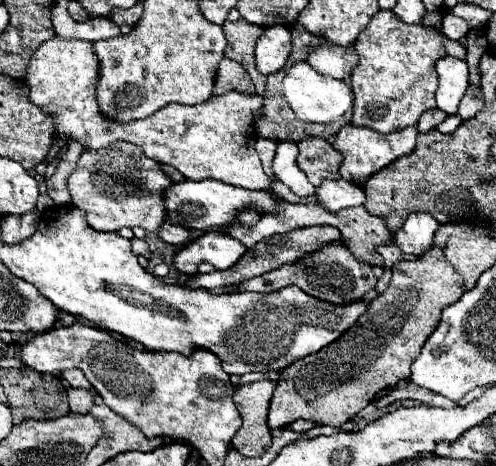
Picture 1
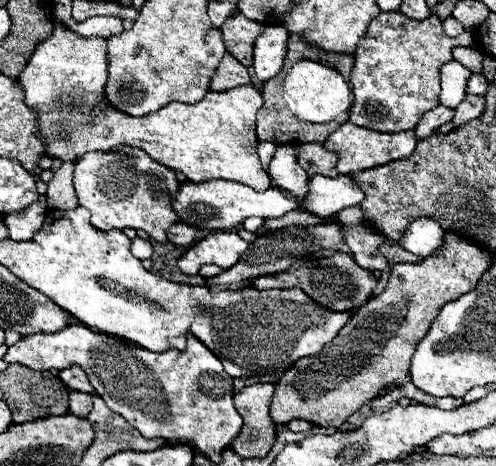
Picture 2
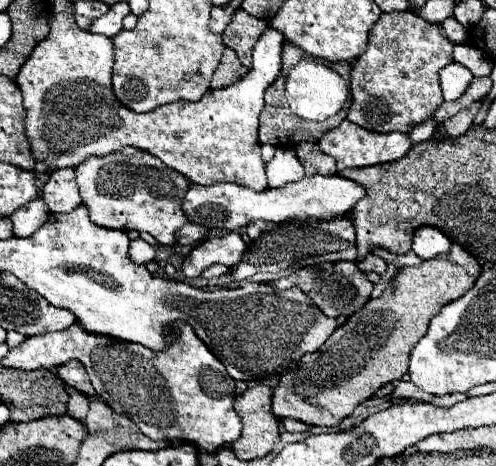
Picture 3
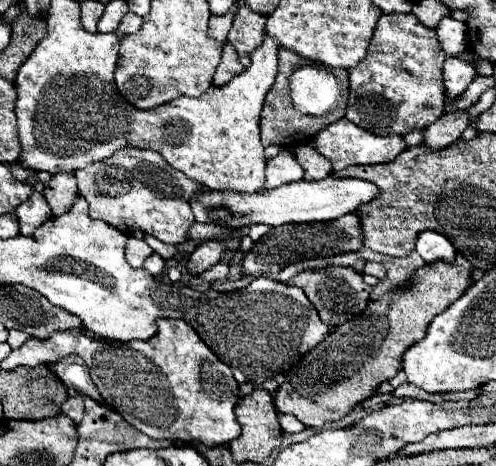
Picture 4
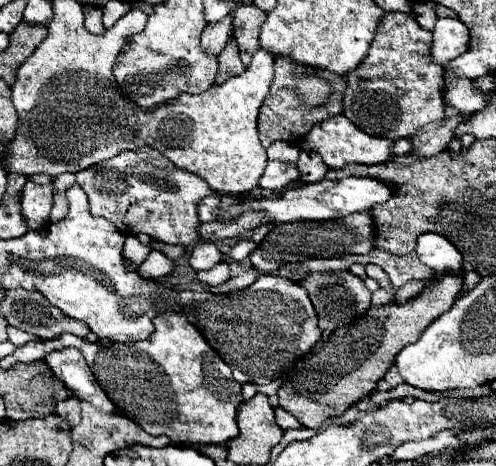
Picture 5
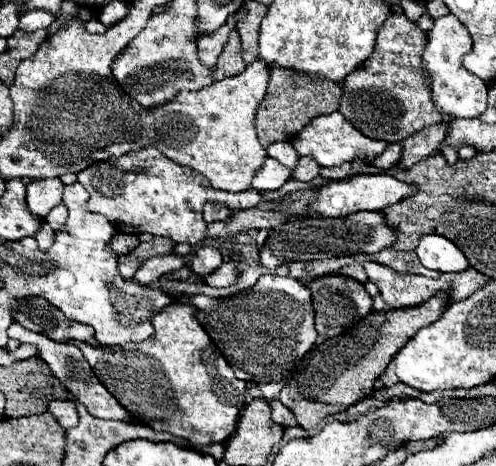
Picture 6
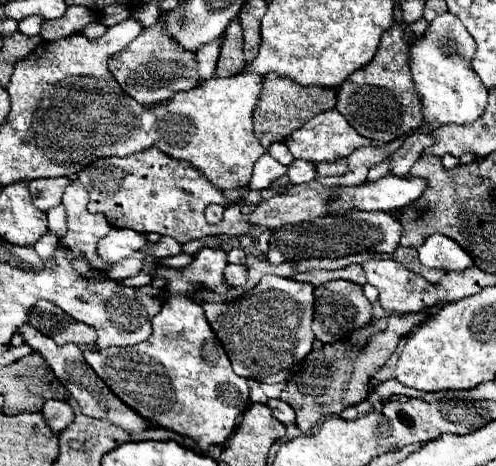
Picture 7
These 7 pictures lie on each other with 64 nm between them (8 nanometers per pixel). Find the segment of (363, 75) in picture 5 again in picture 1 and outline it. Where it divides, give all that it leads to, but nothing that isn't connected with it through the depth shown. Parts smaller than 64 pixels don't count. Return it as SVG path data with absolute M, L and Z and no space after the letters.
M380 10L368 26L360 32L358 40L354 42L354 48L360 56L358 66L352 72L352 92L354 92L354 126L366 126L382 134L390 134L392 130L400 130L406 126L418 124L418 118L430 110L436 108L434 92L436 92L436 70L434 62L442 56L446 56L444 50L444 38L438 30L426 28L422 24L404 24L402 20L396 20L390 10Z

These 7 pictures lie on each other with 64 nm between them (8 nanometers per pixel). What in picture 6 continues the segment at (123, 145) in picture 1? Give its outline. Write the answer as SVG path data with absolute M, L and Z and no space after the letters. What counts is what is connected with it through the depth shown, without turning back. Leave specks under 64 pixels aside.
M146 146L138 152L128 152L106 162L96 162L78 172L78 182L90 194L90 212L106 216L118 232L134 236L150 232L152 236L164 236L176 244L184 242L190 246L196 246L206 238L206 222L202 220L202 206L206 202L216 200L228 204L228 208L236 212L254 208L262 200L258 190L244 190L240 194L214 190L196 170L170 162L154 146Z

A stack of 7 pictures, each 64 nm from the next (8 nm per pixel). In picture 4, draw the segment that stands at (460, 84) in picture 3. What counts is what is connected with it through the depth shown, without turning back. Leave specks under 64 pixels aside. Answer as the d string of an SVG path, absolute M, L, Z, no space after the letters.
M448 58L444 62L444 88L446 88L446 94L450 98L458 98L466 86L472 82L472 78L476 76L476 70L472 64L464 62L464 60L458 60L458 58Z

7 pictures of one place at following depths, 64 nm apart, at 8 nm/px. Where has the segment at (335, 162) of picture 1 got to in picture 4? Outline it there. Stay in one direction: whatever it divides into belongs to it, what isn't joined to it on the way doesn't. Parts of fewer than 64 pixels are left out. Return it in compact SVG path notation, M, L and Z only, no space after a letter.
M300 144L296 148L296 160L304 168L306 180L320 180L332 174L332 162L324 158L316 148L312 148L312 144Z

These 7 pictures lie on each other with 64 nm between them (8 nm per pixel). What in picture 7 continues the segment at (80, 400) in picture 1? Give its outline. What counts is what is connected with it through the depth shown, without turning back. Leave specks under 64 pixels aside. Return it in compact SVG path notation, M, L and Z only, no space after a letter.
M48 400L44 404L42 414L46 416L48 424L56 430L62 432L64 428L68 428L74 422L74 410L66 400Z

